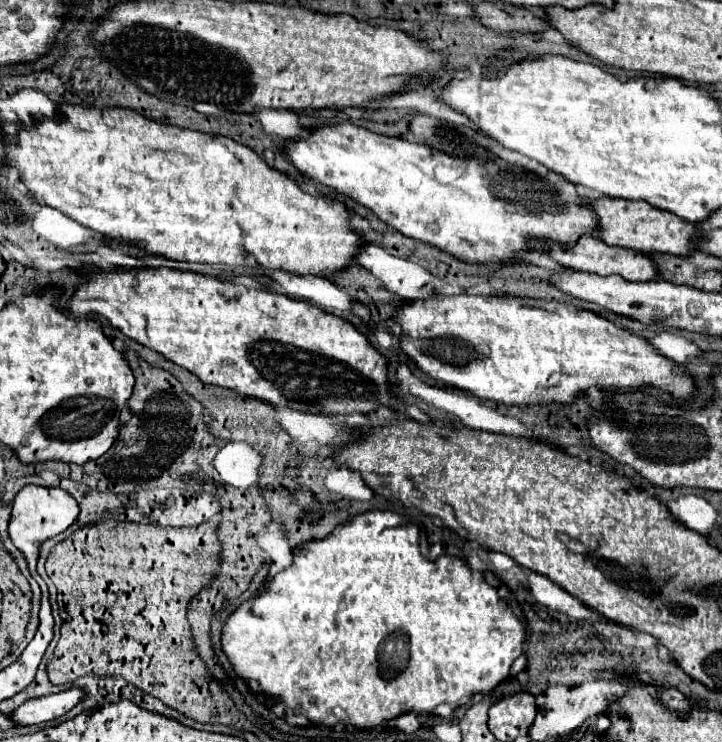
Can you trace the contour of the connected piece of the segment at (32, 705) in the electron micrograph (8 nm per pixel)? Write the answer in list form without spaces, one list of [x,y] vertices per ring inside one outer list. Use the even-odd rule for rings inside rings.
[[[73,687],[69,691],[29,699],[23,705],[19,705],[9,717],[15,725],[33,725],[33,723],[45,723],[55,717],[61,717],[67,713],[73,705],[77,705],[83,699],[83,691]]]

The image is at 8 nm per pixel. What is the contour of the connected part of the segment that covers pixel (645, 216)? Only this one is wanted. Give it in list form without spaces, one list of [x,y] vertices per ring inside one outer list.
[[[599,197],[587,201],[589,209],[597,215],[597,225],[593,233],[601,237],[607,245],[637,249],[645,253],[691,253],[691,237],[697,233],[695,225],[687,225],[687,221],[675,217],[675,213],[659,211],[645,201],[627,201],[613,197]]]

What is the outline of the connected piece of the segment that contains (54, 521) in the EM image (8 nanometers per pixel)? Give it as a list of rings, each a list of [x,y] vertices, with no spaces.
[[[25,485],[15,501],[13,501],[13,511],[11,511],[11,519],[9,519],[9,537],[13,541],[13,545],[23,553],[23,557],[29,563],[29,573],[31,577],[41,583],[43,579],[37,575],[37,557],[39,557],[39,547],[45,539],[65,531],[71,523],[75,523],[79,515],[79,507],[77,501],[73,501],[73,497],[63,491],[61,487],[41,487],[41,485]]]

